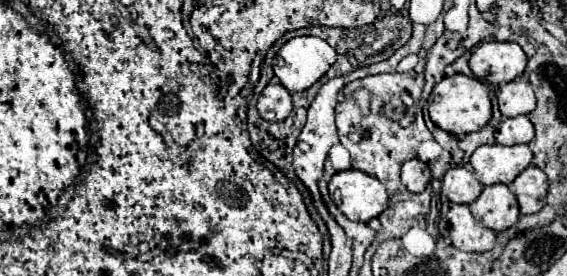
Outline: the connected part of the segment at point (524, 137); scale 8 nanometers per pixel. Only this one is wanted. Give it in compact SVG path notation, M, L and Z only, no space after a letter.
M514 116L514 118L504 118L500 126L494 132L496 144L504 146L514 146L522 142L530 142L534 138L534 126L528 120L528 116Z

